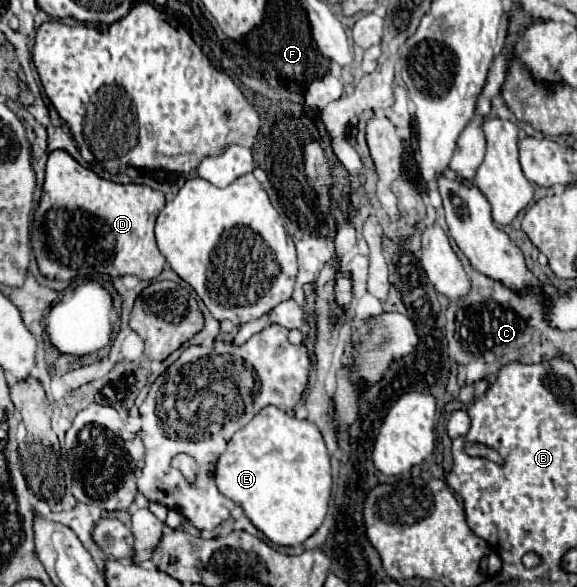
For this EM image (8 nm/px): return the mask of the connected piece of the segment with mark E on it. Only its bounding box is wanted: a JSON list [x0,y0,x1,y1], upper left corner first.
[215,406,331,546]

